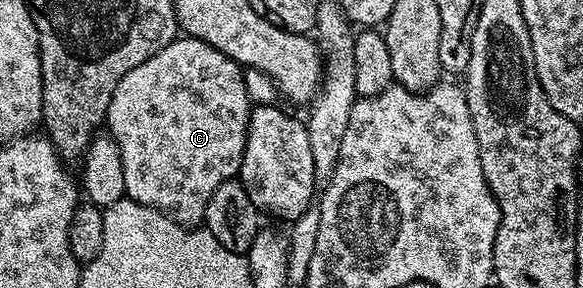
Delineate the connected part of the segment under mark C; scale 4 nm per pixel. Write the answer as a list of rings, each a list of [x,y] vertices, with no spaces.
[[[178,36],[167,48],[143,60],[139,68],[131,68],[119,80],[105,113],[104,125],[122,158],[124,197],[144,206],[154,206],[186,228],[197,228],[204,223],[205,205],[215,188],[234,181],[240,172],[251,109],[242,73],[242,67],[223,52],[211,48],[211,44]]]

